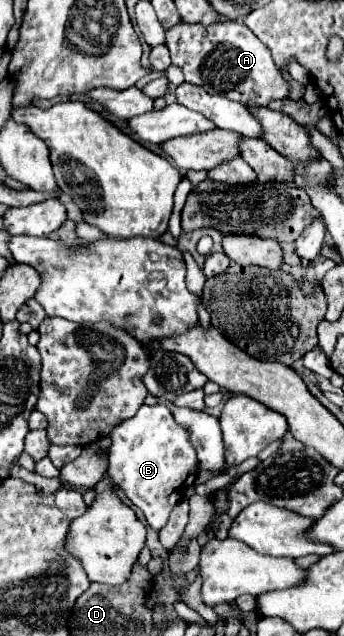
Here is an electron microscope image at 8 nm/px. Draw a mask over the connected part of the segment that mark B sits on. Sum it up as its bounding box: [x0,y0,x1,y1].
[109,399,199,531]

